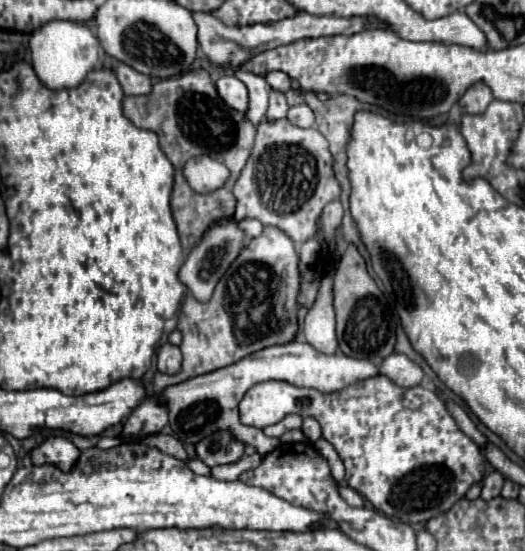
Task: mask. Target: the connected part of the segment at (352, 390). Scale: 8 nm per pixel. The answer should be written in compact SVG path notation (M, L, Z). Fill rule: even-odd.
M384 375L362 379L350 387L344 387L342 391L328 395L316 389L290 385L286 381L264 381L246 391L238 409L240 421L258 429L274 425L290 413L314 417L322 427L322 437L336 447L340 459L346 465L346 483L364 495L378 511L402 523L422 525L428 519L448 511L458 499L466 495L468 487L480 483L484 477L486 457L482 455L482 449L472 439L468 443L468 437L458 429L442 399L434 391L428 391L420 385L410 389L398 387Z

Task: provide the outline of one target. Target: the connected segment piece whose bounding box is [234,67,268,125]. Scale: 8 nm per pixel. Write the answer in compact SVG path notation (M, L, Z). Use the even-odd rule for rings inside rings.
M234 67L234 71L236 71L236 77L248 87L248 93L250 93L250 107L246 111L246 117L254 125L258 125L264 119L268 109L268 83L262 75L254 75L238 67Z

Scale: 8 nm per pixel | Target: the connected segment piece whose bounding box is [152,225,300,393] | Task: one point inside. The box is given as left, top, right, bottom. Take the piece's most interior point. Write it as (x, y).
(250, 299)

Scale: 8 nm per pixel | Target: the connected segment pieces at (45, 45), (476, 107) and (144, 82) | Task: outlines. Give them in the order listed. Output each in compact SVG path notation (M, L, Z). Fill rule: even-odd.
M54 21L46 23L30 35L30 51L32 51L32 65L42 79L42 83L50 89L70 89L78 87L82 79L92 71L98 61L98 39L84 23L74 21Z
M476 83L474 87L470 87L462 95L462 99L458 101L458 105L460 105L462 113L482 113L482 111L486 111L486 107L490 105L492 99L494 97L492 97L490 87L484 85L484 83Z
M120 63L116 67L116 77L126 95L148 95L152 91L152 79L148 75L138 73L130 65Z

